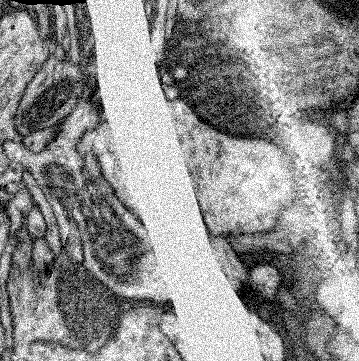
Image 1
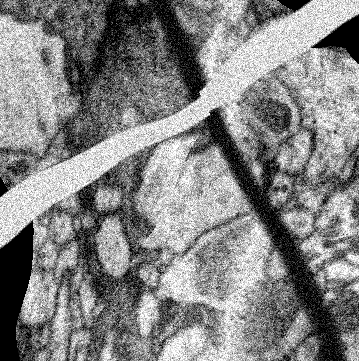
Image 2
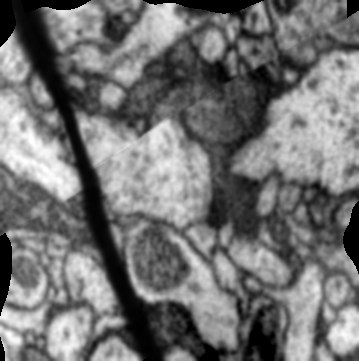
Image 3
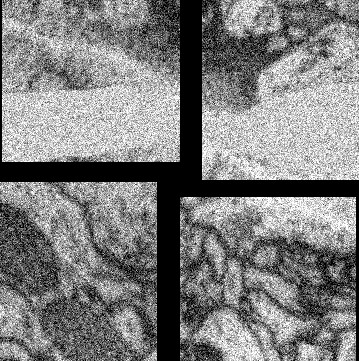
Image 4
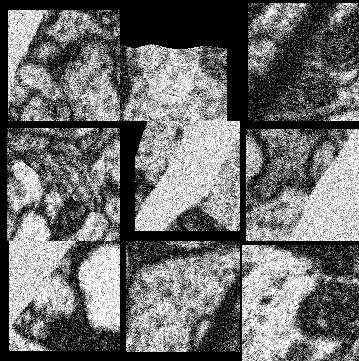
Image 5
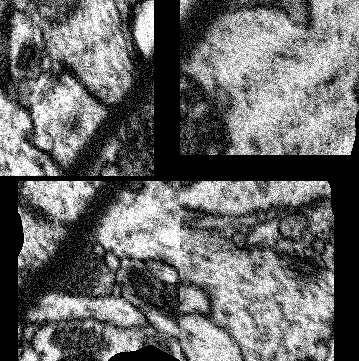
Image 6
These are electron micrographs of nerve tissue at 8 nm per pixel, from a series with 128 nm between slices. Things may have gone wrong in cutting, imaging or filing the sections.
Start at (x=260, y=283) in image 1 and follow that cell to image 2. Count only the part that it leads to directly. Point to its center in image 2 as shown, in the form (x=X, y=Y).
(x=147, y=274)

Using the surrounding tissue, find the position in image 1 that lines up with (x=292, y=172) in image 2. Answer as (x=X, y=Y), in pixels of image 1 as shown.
(x=9, y=160)

